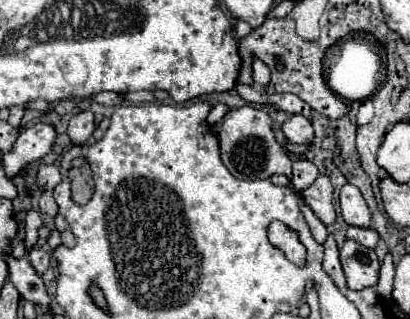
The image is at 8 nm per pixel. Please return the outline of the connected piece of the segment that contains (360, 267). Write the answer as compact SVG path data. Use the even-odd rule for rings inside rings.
M347 240L341 246L341 264L347 278L347 286L351 290L361 290L377 284L379 258L373 250L357 244L355 240Z

